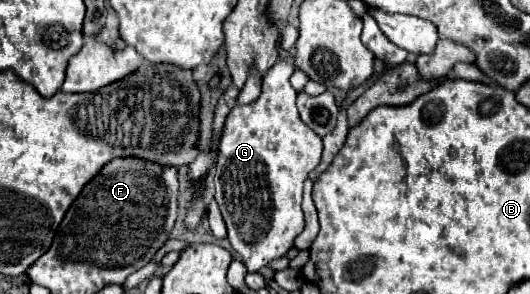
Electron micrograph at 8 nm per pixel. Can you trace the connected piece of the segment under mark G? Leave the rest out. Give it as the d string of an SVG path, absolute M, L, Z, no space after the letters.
M276 62L264 82L262 94L256 102L248 106L236 106L222 128L216 160L216 202L228 226L228 240L232 248L242 256L248 272L258 272L272 260L284 256L292 246L294 238L304 230L304 212L302 212L302 192L308 174L320 164L322 158L322 138L302 124L296 108L296 90L290 88L290 76L294 66L288 62Z

